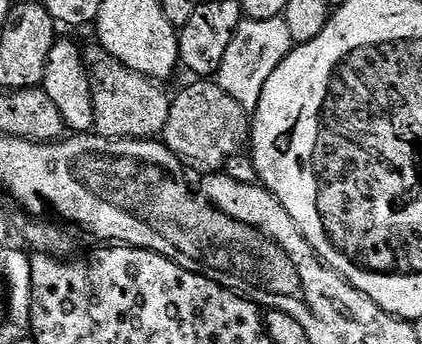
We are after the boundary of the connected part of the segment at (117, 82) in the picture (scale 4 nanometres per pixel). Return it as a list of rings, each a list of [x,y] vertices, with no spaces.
[[[98,42],[83,48],[83,61],[93,90],[94,131],[98,135],[110,140],[154,140],[162,133],[172,102],[162,83],[129,70]]]

